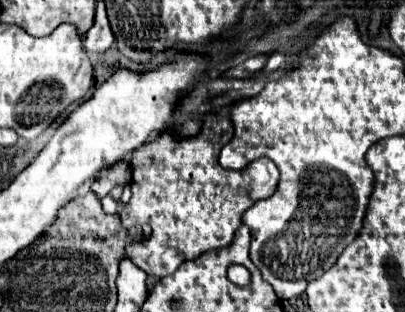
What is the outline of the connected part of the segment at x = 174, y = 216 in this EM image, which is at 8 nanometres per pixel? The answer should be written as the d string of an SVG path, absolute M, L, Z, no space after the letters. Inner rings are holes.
M210 114L206 116L204 128L196 138L180 140L172 132L162 132L156 140L134 150L132 198L122 208L120 218L126 228L138 226L138 224L148 224L152 228L152 234L148 240L144 240L142 244L128 246L130 260L138 268L142 268L148 276L160 280L164 276L174 274L178 266L186 260L196 260L200 254L216 250L216 248L228 248L234 240L236 230L242 226L242 212L246 212L246 208L250 208L254 202L262 198L270 198L274 194L280 174L269 158L259 158L242 171L224 170L218 164L218 154L222 146L232 140L232 134L234 134L234 126L230 118L224 118L220 114Z

